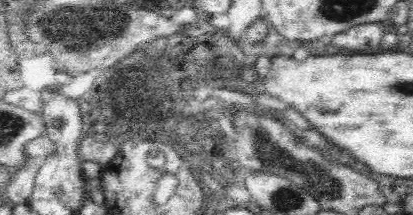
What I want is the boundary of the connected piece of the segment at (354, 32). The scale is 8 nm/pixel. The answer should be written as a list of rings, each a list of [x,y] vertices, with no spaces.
[[[380,23],[364,24],[352,26],[340,34],[330,38],[330,44],[344,48],[344,50],[354,50],[354,52],[364,52],[370,48],[376,48],[381,42],[382,36],[387,30]]]

